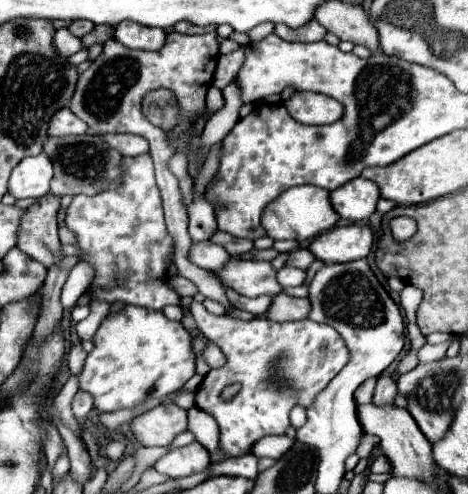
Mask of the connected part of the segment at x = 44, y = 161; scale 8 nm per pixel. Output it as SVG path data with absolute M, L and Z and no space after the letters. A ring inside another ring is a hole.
M44 154L24 158L10 174L8 192L20 198L40 198L50 190L52 180L52 164Z

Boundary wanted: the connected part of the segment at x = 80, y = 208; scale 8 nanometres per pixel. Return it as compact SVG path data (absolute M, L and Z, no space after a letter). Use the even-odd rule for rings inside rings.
M150 154L122 158L120 188L98 192L96 196L74 196L68 206L66 226L78 240L82 260L94 270L94 278L80 296L78 306L90 306L96 300L136 304L154 310L168 304L182 306L180 296L166 281L166 268L172 260L172 240L164 224L162 198Z

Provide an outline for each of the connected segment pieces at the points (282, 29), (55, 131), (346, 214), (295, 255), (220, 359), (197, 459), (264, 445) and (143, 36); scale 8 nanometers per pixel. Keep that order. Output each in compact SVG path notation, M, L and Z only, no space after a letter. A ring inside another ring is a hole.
M310 20L306 22L302 28L286 28L286 24L278 24L276 30L274 30L282 40L292 40L292 42L318 42L324 38L326 30L316 22L316 20Z
M60 108L60 112L54 112L54 116L50 116L50 136L68 136L84 132L88 132L88 126L78 120L78 116L74 116L74 112L70 112L68 108Z
M362 176L330 192L330 204L334 204L334 210L350 222L360 222L374 214L378 198L380 198L378 186Z
M298 248L298 250L292 250L288 260L286 260L286 266L294 266L294 268L302 268L306 270L310 264L314 262L314 254L306 248Z
M208 342L208 348L204 350L204 356L206 356L206 362L210 364L210 368L220 368L222 364L226 364L226 356L224 356L222 350L220 350L216 344L212 344L212 342Z
M192 442L188 446L172 448L170 452L166 452L154 464L154 468L168 478L182 478L206 470L208 464L210 464L210 454L206 452L206 448L198 442Z
M282 434L282 436L264 436L262 440L256 442L252 454L256 454L258 458L266 456L266 458L278 460L278 458L282 458L294 444L296 444L296 440L294 440L294 438L288 438L286 434Z
M122 22L114 28L114 38L134 50L160 50L166 40L166 30L146 28L134 22Z

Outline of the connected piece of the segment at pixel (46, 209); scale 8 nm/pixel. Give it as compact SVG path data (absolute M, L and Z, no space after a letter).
M46 194L42 202L32 204L20 220L18 228L18 248L32 256L34 260L42 262L46 268L52 264L60 262L64 256L58 252L60 250L60 240L58 240L58 224L56 224L56 214L60 208L60 196Z

